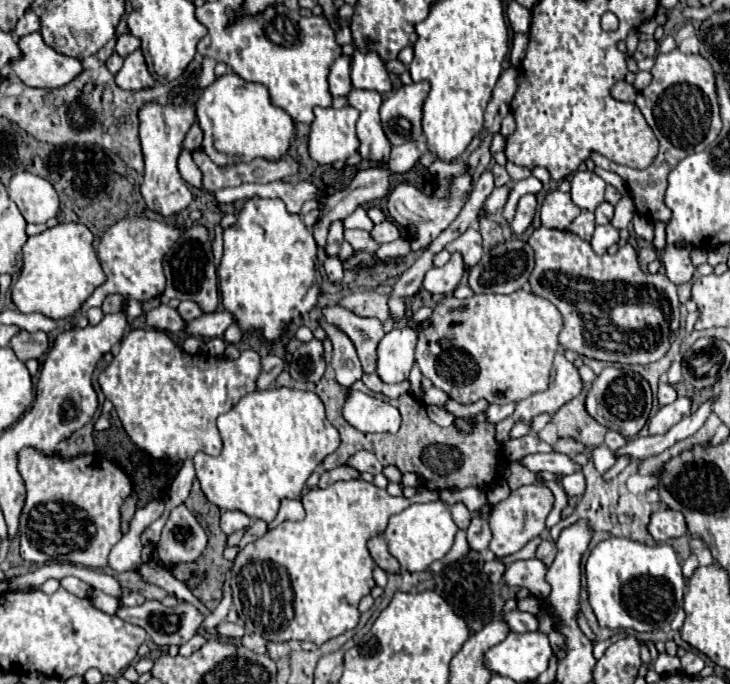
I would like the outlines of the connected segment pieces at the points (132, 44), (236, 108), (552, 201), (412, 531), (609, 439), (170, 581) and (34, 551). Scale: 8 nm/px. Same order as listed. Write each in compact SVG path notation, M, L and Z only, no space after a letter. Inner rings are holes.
M122 34L122 36L118 36L118 40L116 40L116 54L120 54L122 58L126 58L128 54L132 54L134 50L138 50L140 48L140 40L138 38L134 38L132 34Z
M236 74L216 78L214 84L200 94L196 102L196 118L204 132L202 150L220 166L232 166L254 158L280 160L296 136L294 120L270 102L268 90L262 84L250 84Z
M554 190L546 196L544 206L540 208L542 226L564 230L578 216L578 206L572 202L570 194Z
M442 502L428 504L412 504L400 514L394 514L384 530L384 540L388 542L390 554L400 562L400 566L408 572L424 572L432 562L442 560L446 552L452 548L456 524L452 522L450 510Z
M608 430L608 434L606 434L606 446L610 448L610 450L618 450L618 448L622 448L626 444L626 438L622 436L622 434L618 434L618 432L614 432L614 430Z
M142 564L139 568L139 575L145 582L156 585L164 589L169 594L175 595L178 599L185 599L192 604L197 603L198 610L205 614L206 607L196 599L185 584L177 580L168 569L147 564Z
M22 448L16 460L18 472L26 484L26 502L20 514L20 556L32 564L70 562L88 568L106 566L110 548L122 538L120 506L132 494L132 478L100 454L62 458L60 454L44 456L36 452L36 448Z

